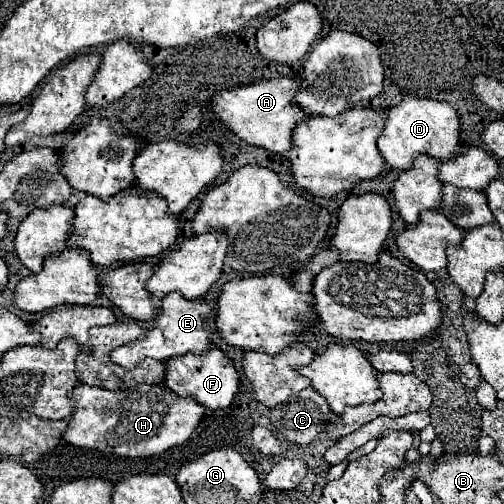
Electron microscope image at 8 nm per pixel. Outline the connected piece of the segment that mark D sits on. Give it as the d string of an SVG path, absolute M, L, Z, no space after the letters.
M406 98L400 106L392 106L386 114L386 124L378 138L378 150L384 162L398 170L408 170L418 154L428 154L436 160L450 160L460 148L456 110L430 98Z

